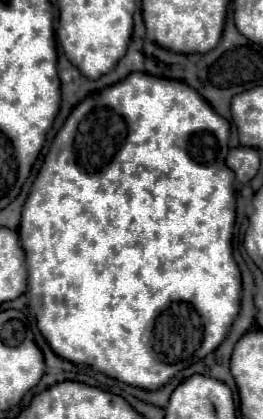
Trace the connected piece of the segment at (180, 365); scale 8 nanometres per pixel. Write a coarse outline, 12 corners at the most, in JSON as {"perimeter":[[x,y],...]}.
{"perimeter":[[130,73],[18,229],[58,357],[156,391],[226,339],[228,121]]}

